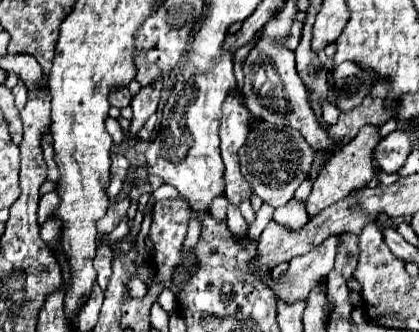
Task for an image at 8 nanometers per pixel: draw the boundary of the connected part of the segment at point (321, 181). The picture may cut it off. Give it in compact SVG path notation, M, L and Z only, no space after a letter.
M364 126L346 146L342 146L336 156L320 170L316 182L312 184L312 194L306 200L306 210L312 216L316 216L318 212L322 212L324 208L328 208L330 204L346 198L352 190L358 190L362 186L368 186L368 182L374 176L374 166L372 166L372 152L376 148L376 144L382 140L380 136L380 128L378 126Z

